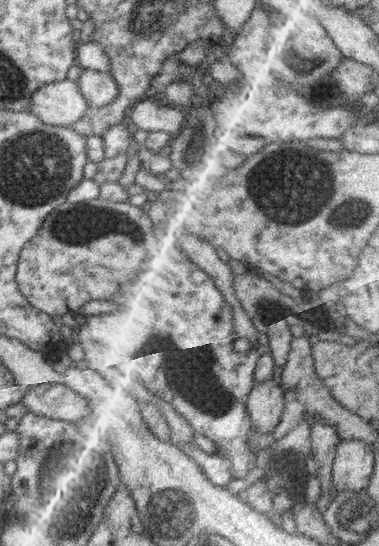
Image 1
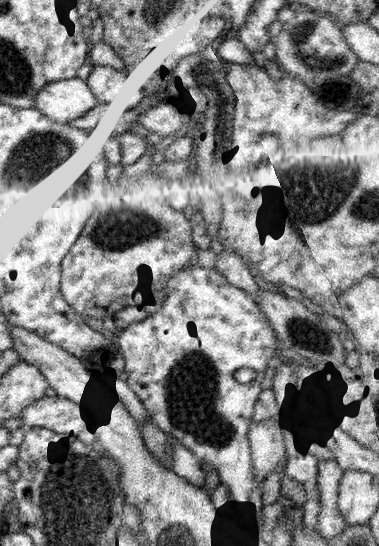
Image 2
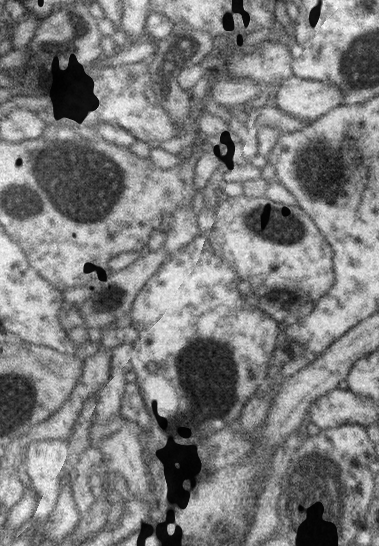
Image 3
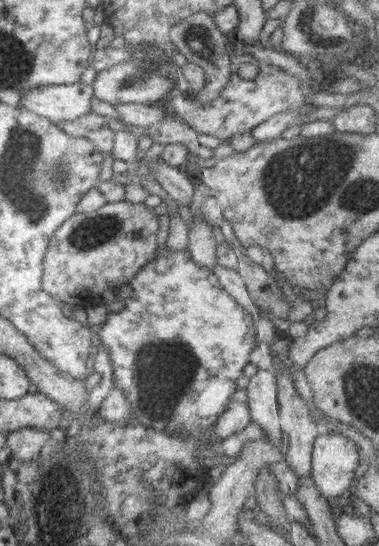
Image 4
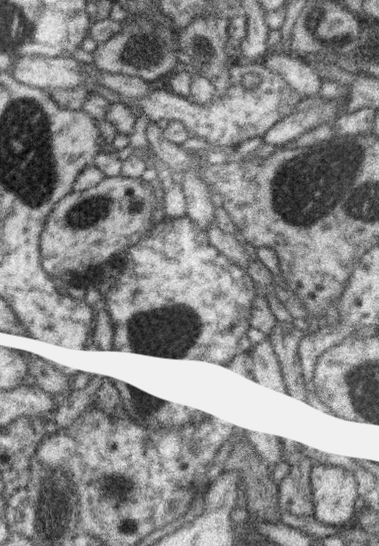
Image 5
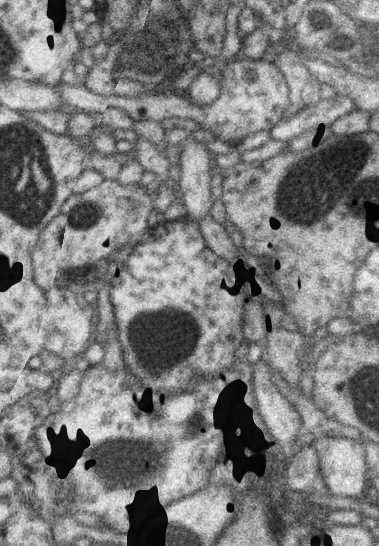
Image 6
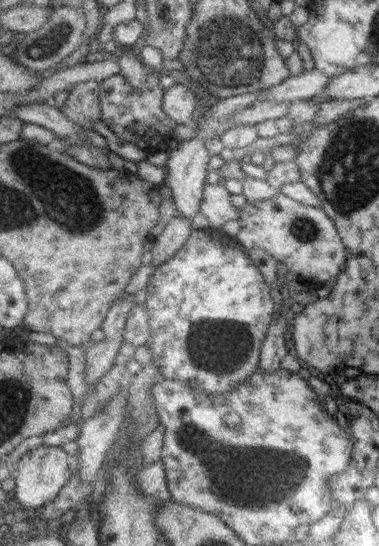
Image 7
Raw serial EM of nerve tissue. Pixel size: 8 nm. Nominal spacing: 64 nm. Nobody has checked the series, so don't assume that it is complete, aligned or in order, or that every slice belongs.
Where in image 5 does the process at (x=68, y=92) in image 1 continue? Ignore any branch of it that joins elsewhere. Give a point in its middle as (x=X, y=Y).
(x=46, y=73)

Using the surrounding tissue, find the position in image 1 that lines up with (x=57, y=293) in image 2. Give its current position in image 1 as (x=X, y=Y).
(x=15, y=286)

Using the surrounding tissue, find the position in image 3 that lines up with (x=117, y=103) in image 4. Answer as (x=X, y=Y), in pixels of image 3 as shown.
(x=270, y=79)

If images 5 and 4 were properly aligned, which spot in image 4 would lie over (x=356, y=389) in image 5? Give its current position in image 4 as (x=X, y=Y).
(x=349, y=389)

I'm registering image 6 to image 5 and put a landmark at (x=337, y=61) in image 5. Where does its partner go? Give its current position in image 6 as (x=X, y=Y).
(x=337, y=65)

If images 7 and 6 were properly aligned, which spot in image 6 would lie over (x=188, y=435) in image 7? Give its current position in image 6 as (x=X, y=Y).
(x=194, y=425)

